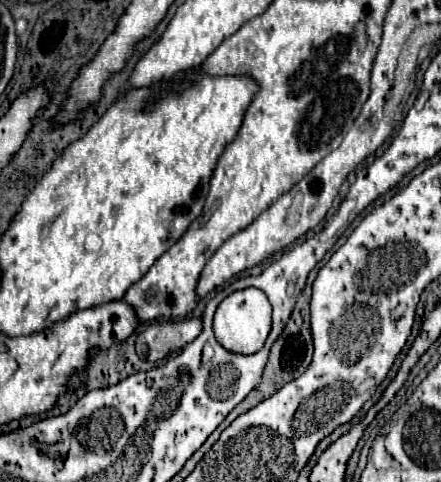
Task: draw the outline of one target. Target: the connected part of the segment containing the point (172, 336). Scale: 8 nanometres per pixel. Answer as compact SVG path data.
M201 317L149 325L145 331L137 335L137 353L141 353L143 359L147 359L147 353L151 353L151 363L161 361L169 353L179 351L187 343L197 339L201 331L203 331Z

